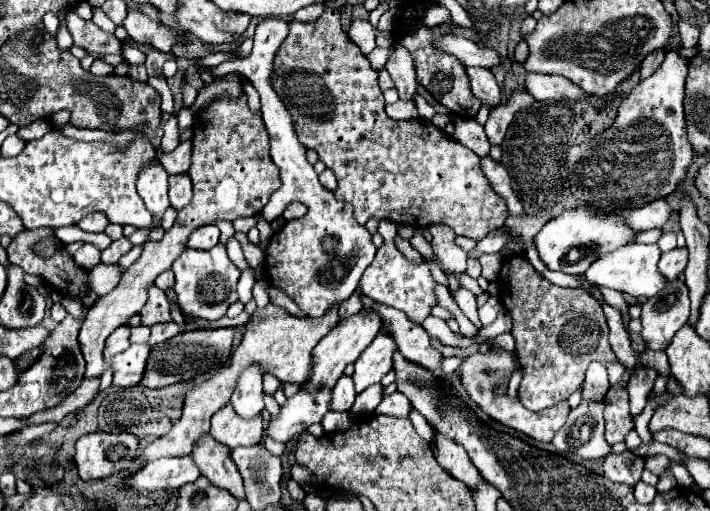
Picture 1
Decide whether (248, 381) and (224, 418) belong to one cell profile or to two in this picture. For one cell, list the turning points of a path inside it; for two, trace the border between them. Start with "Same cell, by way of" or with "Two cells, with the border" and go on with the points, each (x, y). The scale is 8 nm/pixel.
Two cells, with the border (230, 402), (233, 404), (234, 410), (245, 419), (252, 419), (253, 417), (256, 417), (257, 415), (261, 414)

